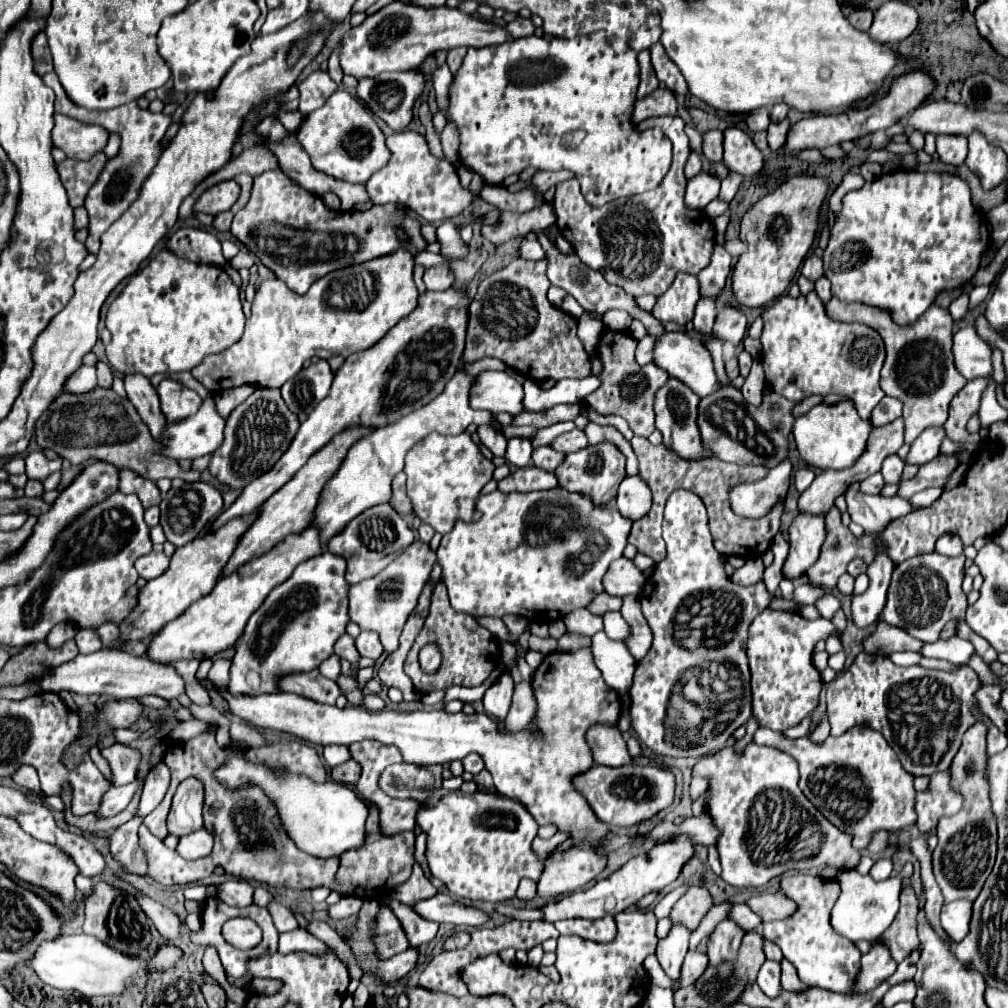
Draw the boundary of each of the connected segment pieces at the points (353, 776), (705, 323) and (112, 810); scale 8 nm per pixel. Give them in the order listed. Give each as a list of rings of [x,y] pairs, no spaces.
[[[348,760],[348,762],[340,764],[340,766],[336,766],[336,768],[330,772],[330,776],[332,776],[332,780],[342,782],[342,784],[348,784],[348,786],[352,786],[352,788],[354,788],[354,786],[356,786],[356,782],[358,782],[358,778],[360,778],[358,762]]]
[[[700,298],[700,302],[696,304],[696,314],[694,314],[694,330],[706,336],[714,336],[712,326],[714,326],[714,318],[716,318],[718,310],[716,310],[716,298]]]
[[[136,780],[132,784],[126,784],[126,786],[112,788],[110,792],[106,792],[106,796],[102,796],[102,806],[94,814],[98,818],[108,818],[108,816],[114,816],[114,814],[122,812],[128,806],[128,802],[132,800],[138,784],[140,784],[140,780]]]

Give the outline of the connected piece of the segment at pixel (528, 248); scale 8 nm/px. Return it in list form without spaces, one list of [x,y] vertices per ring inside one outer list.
[[[522,240],[522,246],[520,246],[520,252],[522,252],[522,258],[526,260],[542,260],[546,258],[546,252],[544,248],[540,246],[538,240]]]

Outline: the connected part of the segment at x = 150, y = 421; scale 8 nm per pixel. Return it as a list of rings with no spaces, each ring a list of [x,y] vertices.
[[[126,374],[124,376],[124,388],[126,388],[126,394],[128,394],[130,402],[138,410],[140,418],[148,426],[150,434],[154,438],[160,438],[160,434],[164,430],[164,424],[166,424],[166,418],[160,412],[158,396],[156,396],[156,390],[150,384],[150,380],[142,374]]]

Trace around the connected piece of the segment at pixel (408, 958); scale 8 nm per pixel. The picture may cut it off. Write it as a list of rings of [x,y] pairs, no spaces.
[[[408,948],[406,952],[400,952],[394,958],[388,958],[384,962],[380,962],[378,980],[382,984],[390,984],[392,980],[402,980],[404,976],[408,976],[414,970],[416,962],[418,962],[418,950]]]

